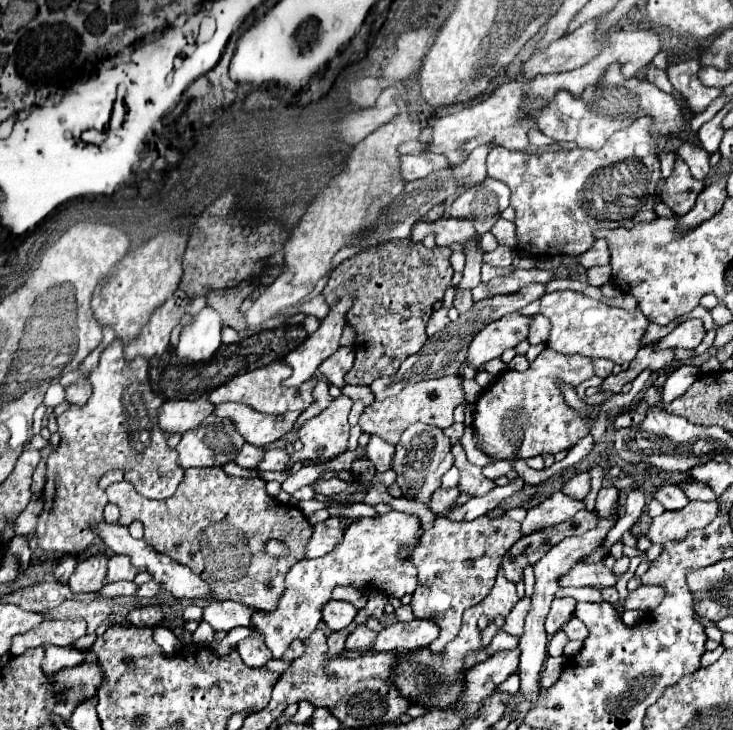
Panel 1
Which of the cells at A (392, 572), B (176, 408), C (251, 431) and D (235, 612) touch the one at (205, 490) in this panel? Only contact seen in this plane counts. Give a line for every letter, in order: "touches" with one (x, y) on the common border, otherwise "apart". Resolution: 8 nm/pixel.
A: touches (282, 592)
B: apart
C: apart
D: touches (235, 602)

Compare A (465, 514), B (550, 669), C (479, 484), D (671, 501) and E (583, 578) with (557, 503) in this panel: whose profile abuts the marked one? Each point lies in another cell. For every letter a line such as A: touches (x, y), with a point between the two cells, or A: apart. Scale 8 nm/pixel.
A: apart
B: apart
C: apart
D: apart
E: apart

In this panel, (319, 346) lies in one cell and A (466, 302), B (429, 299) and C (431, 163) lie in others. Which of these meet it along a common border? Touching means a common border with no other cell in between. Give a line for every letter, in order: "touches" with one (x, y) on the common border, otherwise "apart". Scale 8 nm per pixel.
A: apart
B: touches (349, 309)
C: apart

